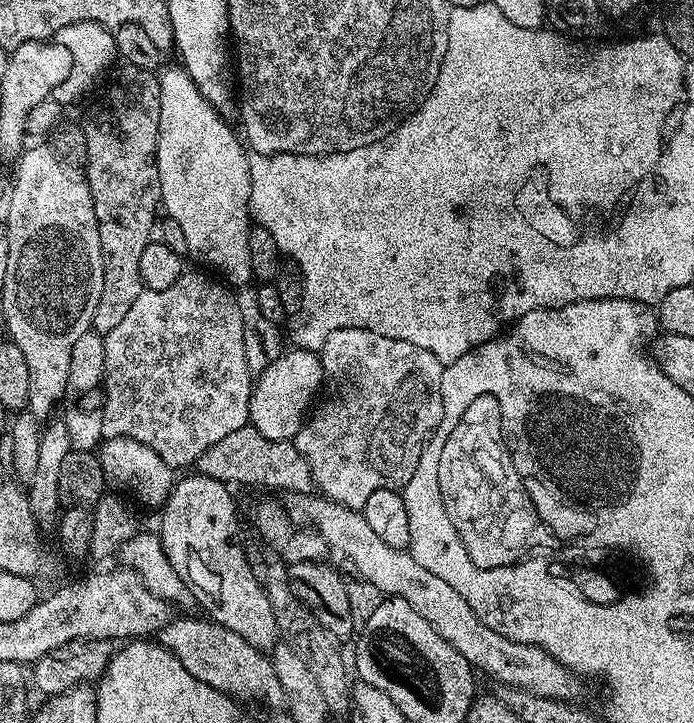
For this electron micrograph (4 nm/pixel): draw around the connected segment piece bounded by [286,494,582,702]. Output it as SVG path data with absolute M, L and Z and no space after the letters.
M316 494L289 495L286 508L301 525L311 526L318 534L322 534L322 538L326 538L328 547L333 553L341 552L356 567L355 575L359 579L378 586L378 590L383 592L385 597L397 596L402 598L402 602L414 606L414 610L418 610L418 614L422 614L422 618L426 618L426 622L430 622L430 626L434 626L434 630L438 630L438 634L442 634L442 638L446 638L446 642L450 642L450 646L454 646L454 650L458 650L458 654L462 654L462 658L466 658L466 662L472 665L477 673L485 672L490 679L497 680L497 685L520 688L524 692L533 692L536 696L569 702L577 699L576 695L579 694L582 683L577 673L562 666L562 662L558 662L538 646L522 640L511 640L506 638L503 632L490 630L490 626L486 626L486 622L482 622L482 618L478 618L474 610L470 610L470 602L466 602L466 598L462 598L458 590L450 587L444 579L430 574L430 570L426 570L419 562L414 562L411 552L382 542L382 538L378 538L378 534L374 534L374 530L366 522L363 511L345 508L343 504L336 504L333 500L321 498Z

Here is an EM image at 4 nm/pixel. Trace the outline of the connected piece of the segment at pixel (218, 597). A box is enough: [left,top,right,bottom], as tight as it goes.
[158,474,281,654]

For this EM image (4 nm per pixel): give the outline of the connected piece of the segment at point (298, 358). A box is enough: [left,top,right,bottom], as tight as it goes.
[248,350,324,441]

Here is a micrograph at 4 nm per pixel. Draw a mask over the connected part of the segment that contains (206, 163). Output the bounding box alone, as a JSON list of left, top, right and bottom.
[156,64,253,288]

